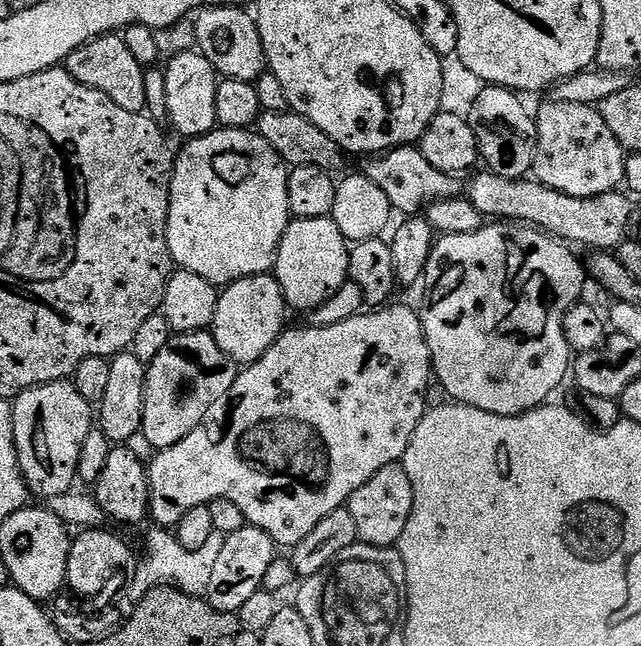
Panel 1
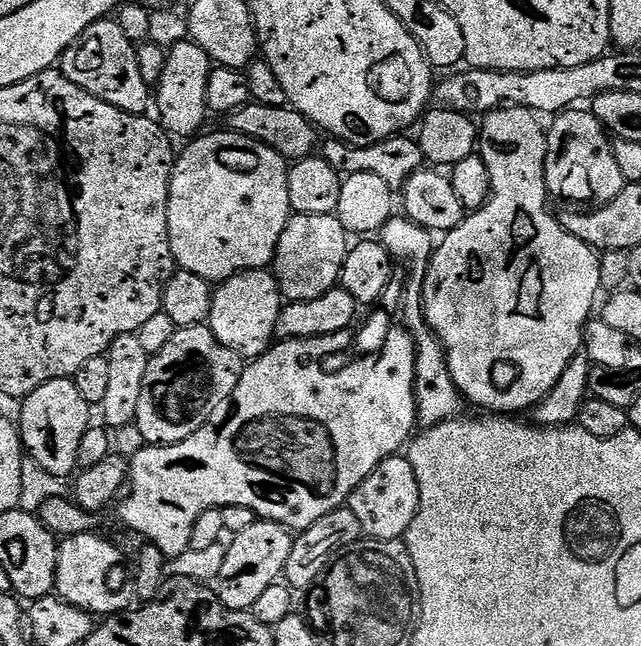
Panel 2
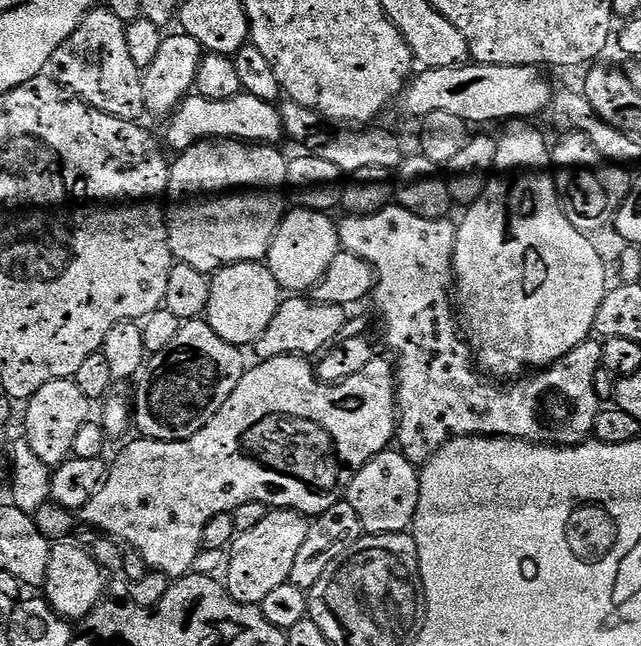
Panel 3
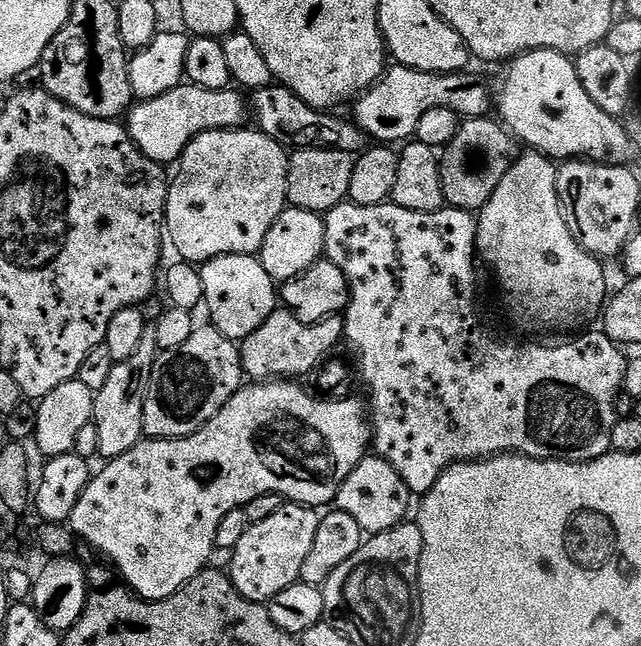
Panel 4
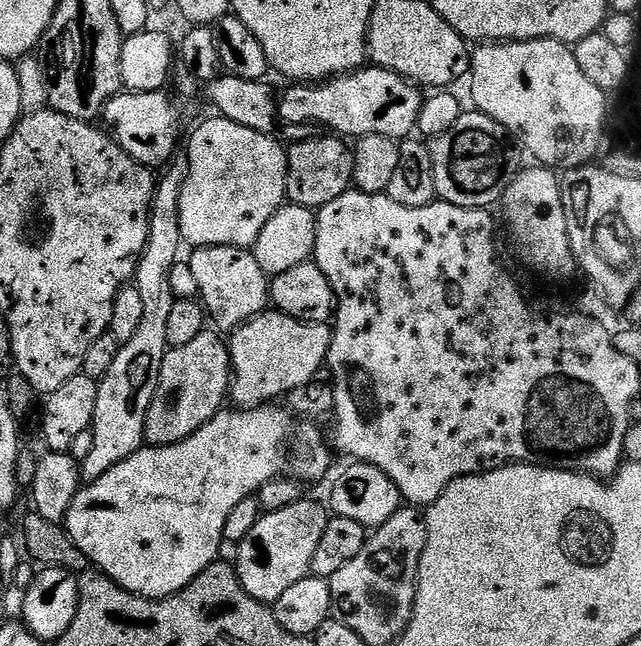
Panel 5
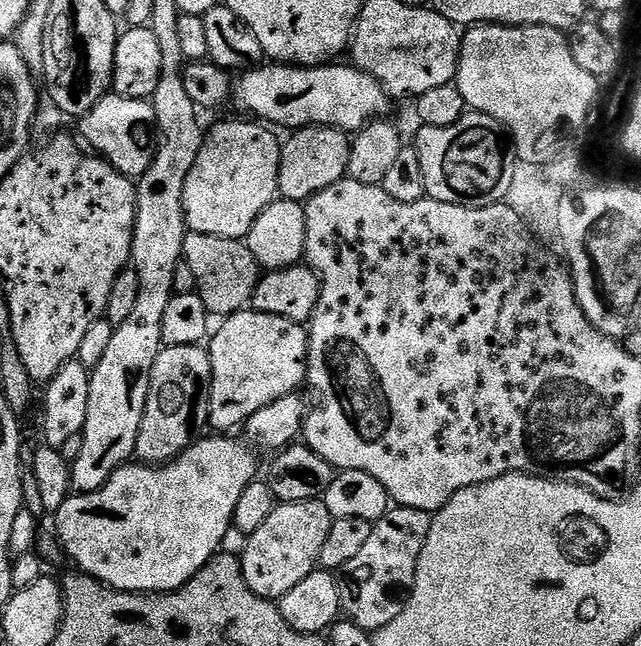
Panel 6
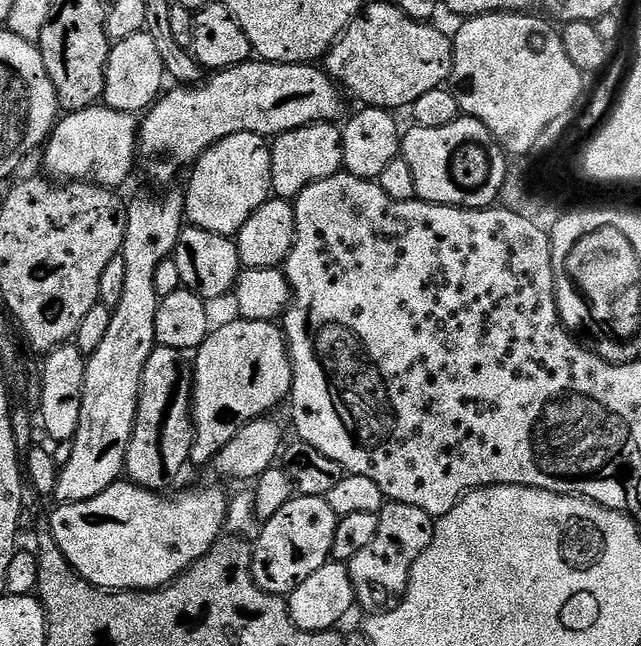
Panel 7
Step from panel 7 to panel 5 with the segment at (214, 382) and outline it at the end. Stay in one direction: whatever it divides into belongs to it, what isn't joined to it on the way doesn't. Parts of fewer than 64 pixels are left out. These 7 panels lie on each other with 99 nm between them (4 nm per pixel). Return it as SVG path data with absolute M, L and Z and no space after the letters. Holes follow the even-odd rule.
M265 310L253 320L247 320L241 328L227 337L228 358L232 364L230 371L230 400L237 409L258 408L271 405L279 398L287 397L289 392L303 384L311 384L317 379L316 376L325 367L332 330L328 324L307 324L301 320L290 318L286 314L275 310Z

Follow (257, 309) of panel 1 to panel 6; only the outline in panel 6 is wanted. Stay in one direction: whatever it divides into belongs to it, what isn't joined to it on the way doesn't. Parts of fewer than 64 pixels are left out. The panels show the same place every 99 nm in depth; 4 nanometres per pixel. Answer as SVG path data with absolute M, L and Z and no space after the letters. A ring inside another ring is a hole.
M188 232L184 238L182 260L194 274L195 291L213 317L227 318L236 312L245 311L251 305L262 269L257 264L254 254L250 254L247 243L221 236Z

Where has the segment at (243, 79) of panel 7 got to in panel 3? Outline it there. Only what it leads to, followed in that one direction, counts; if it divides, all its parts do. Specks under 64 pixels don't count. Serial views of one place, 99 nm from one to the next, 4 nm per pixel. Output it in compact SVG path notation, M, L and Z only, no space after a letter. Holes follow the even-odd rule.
M469 62L458 68L430 68L413 75L402 93L402 105L415 118L423 118L443 110L454 114L470 126L492 124L495 120L520 122L539 112L547 113L554 99L554 87L543 76L539 67L498 66L497 64L477 64Z

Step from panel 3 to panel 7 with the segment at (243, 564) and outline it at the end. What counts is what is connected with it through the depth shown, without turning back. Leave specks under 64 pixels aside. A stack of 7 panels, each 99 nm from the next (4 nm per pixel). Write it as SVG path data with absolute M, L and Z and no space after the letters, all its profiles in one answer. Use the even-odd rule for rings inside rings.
M293 495L292 500L286 502L286 506L282 506L282 510L278 510L278 514L274 514L274 518L263 521L261 534L254 542L252 577L257 586L263 592L269 592L271 596L285 598L291 596L294 589L302 586L302 582L306 582L306 578L310 578L310 574L314 574L314 570L322 570L322 566L332 560L337 519L338 517L334 514L334 510L330 510L325 497Z

